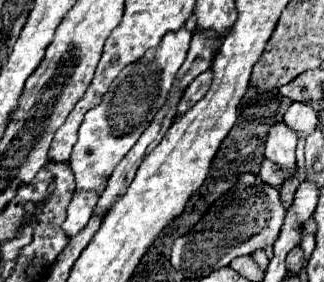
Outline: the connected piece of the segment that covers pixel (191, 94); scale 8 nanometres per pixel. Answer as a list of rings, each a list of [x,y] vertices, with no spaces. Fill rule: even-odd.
[[[207,70],[207,72],[203,72],[203,74],[199,74],[199,76],[191,82],[191,86],[185,90],[185,94],[183,94],[181,102],[179,102],[179,108],[177,108],[179,116],[185,114],[185,110],[193,108],[193,106],[195,106],[195,104],[205,96],[205,92],[209,90],[211,80],[213,80],[213,72]]]

